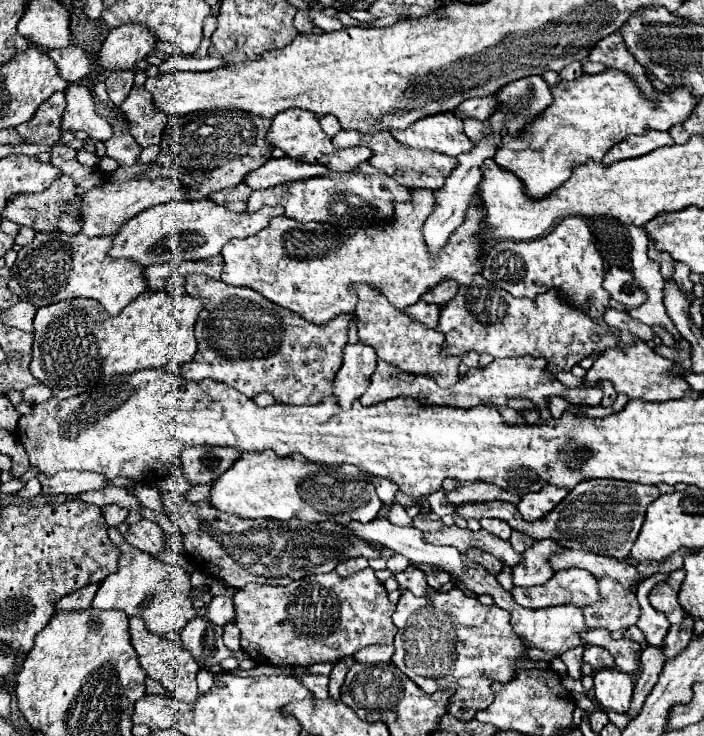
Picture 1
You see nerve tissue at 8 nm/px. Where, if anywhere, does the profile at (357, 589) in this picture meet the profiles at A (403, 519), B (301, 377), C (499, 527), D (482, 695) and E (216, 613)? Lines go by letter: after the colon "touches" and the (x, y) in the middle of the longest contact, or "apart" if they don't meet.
A: apart
B: apart
C: apart
D: touches (394, 624)
E: touches (234, 609)

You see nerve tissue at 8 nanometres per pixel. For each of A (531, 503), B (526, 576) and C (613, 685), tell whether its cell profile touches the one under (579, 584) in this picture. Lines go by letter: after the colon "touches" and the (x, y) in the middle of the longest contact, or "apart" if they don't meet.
A: apart
B: touches (537, 584)
C: apart

